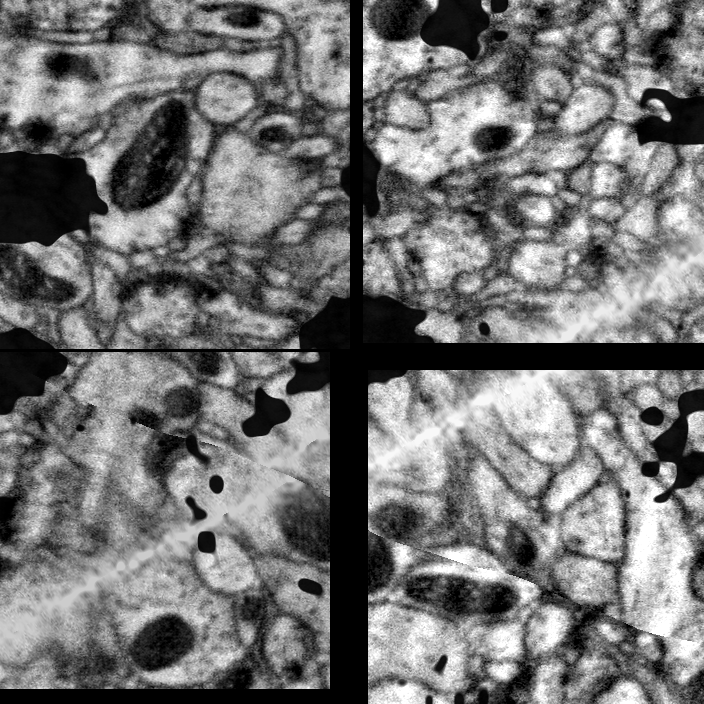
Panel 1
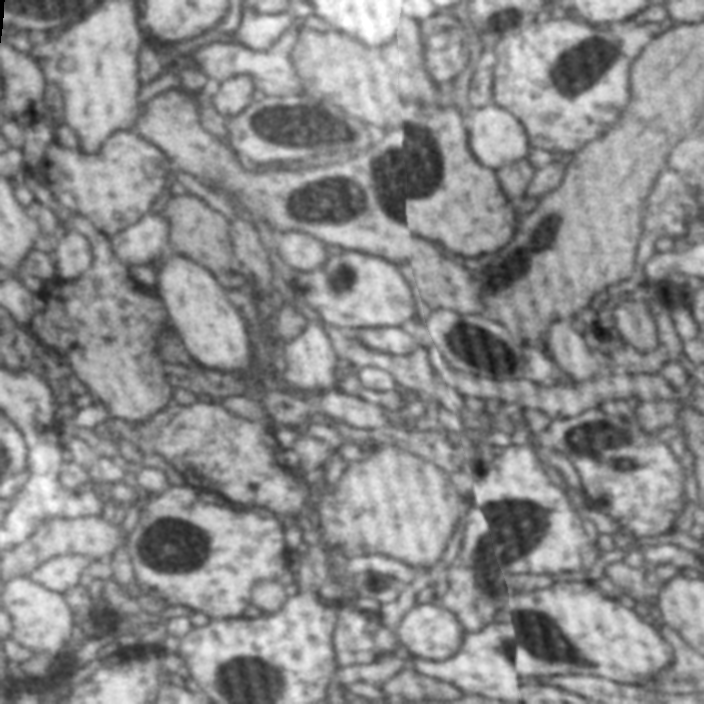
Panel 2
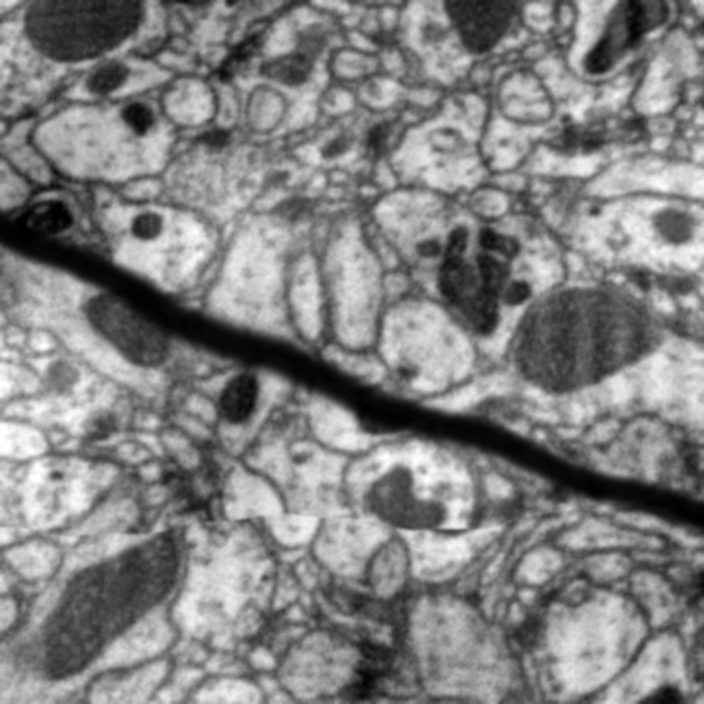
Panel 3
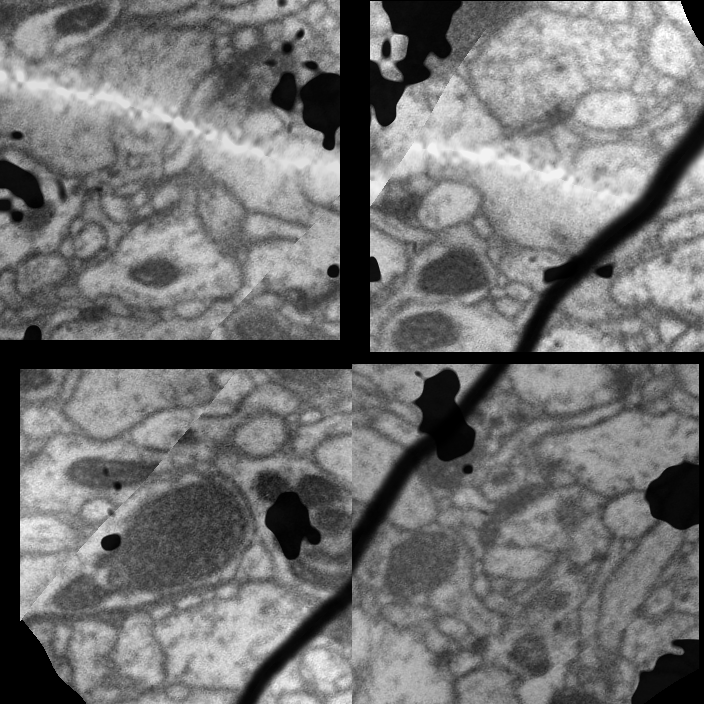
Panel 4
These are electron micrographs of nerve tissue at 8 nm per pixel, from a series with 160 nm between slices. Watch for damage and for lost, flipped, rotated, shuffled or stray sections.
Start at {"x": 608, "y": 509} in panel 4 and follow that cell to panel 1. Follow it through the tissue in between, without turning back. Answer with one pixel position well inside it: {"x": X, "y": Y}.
{"x": 224, "y": 99}

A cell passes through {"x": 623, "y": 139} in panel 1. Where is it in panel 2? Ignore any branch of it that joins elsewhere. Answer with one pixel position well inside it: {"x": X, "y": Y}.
{"x": 29, "y": 401}

